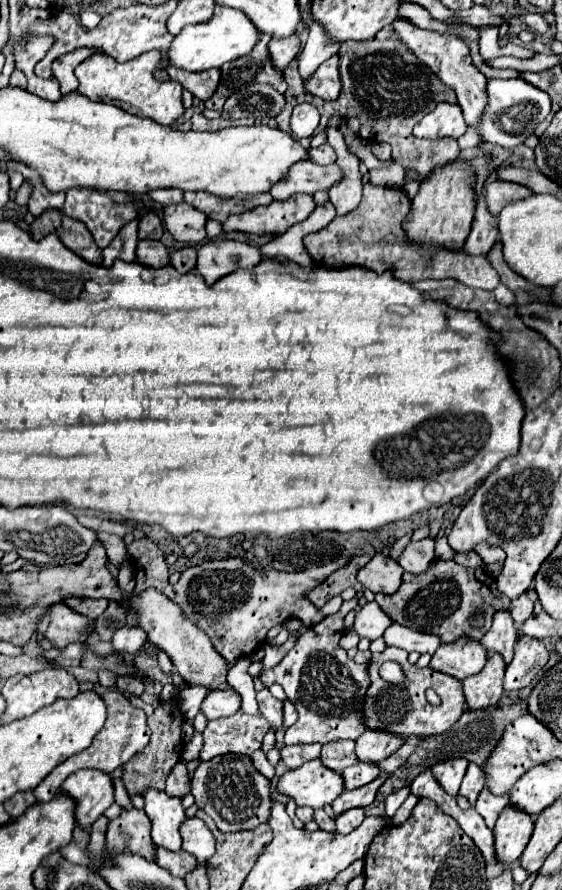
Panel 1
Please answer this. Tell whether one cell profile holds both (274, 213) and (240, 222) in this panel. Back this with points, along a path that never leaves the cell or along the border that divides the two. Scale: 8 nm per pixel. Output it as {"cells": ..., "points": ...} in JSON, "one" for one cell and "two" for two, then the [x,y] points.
{"cells":"one","points":[[257,221]]}

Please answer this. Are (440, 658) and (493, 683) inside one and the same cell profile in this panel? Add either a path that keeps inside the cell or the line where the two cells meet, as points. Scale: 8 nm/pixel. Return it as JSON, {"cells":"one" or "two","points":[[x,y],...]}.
{"cells":"two","points":[[462,681],[465,681],[473,674],[481,672],[485,664],[487,664],[488,651]]}

